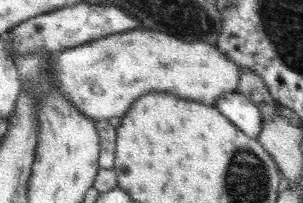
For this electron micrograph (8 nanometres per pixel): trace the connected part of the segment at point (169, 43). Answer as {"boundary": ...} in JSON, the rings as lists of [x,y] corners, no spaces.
{"boundary":[[[144,27],[65,49],[53,59],[50,82],[97,122],[122,117],[139,98],[151,92],[170,92],[184,99],[213,105],[223,95],[238,91],[241,69],[216,45],[185,42]]]}

